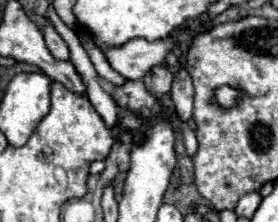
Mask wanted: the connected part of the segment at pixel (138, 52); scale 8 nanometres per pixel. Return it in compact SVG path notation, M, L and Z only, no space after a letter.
M164 37L158 41L132 39L122 47L106 49L106 57L120 75L126 79L142 79L152 67L164 65L166 55L178 45L176 37Z

